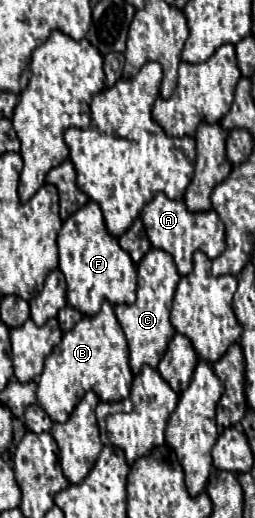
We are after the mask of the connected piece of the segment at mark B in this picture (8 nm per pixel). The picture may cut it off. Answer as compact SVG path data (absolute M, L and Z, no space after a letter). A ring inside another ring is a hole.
M104 302L96 316L84 316L84 320L80 320L72 332L66 332L62 342L46 356L36 396L50 420L64 424L84 398L84 392L92 390L102 402L120 402L128 398L132 378L124 332L116 320L114 306Z

